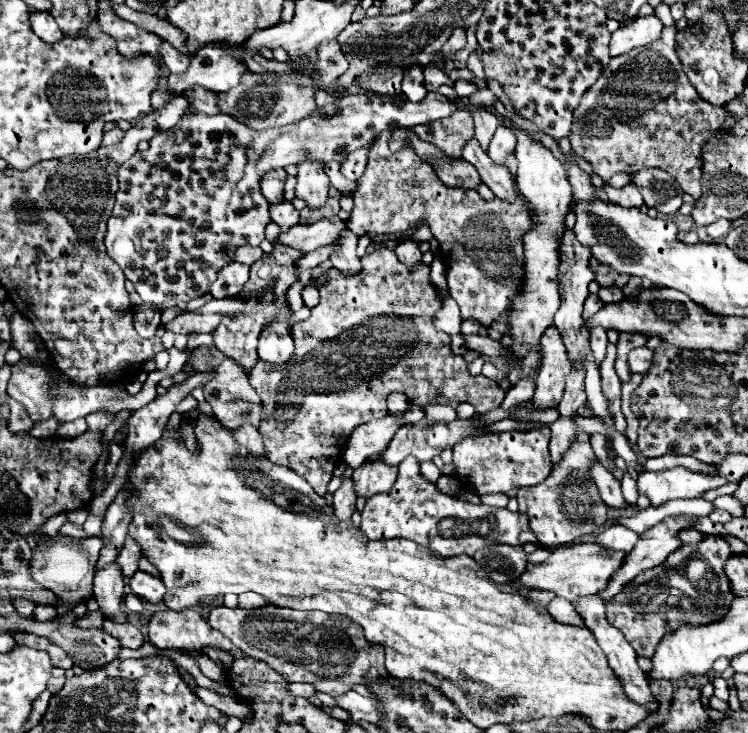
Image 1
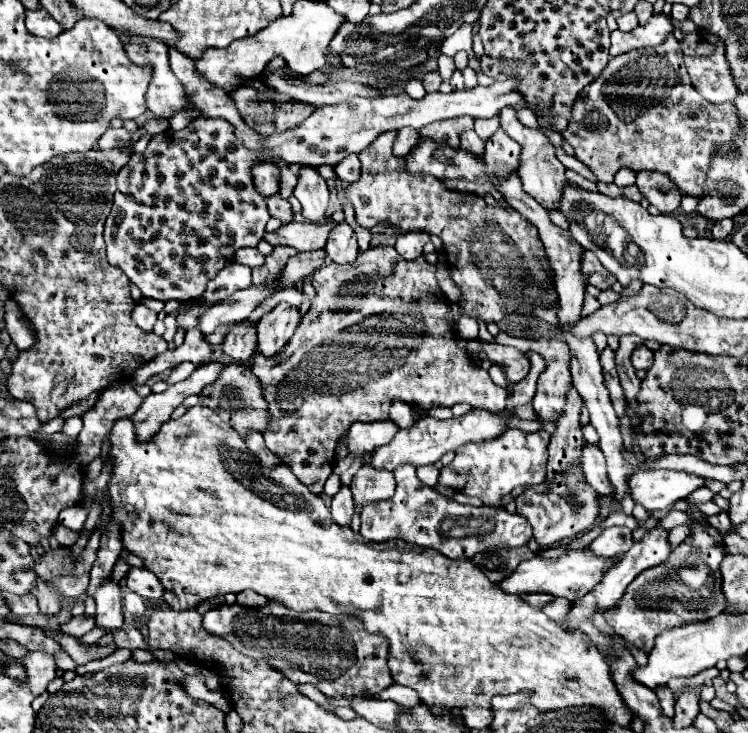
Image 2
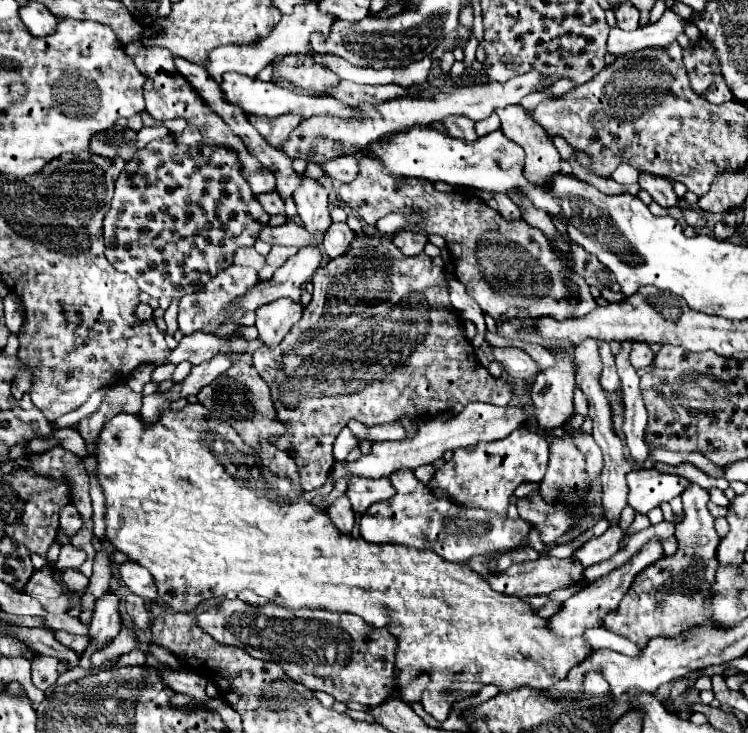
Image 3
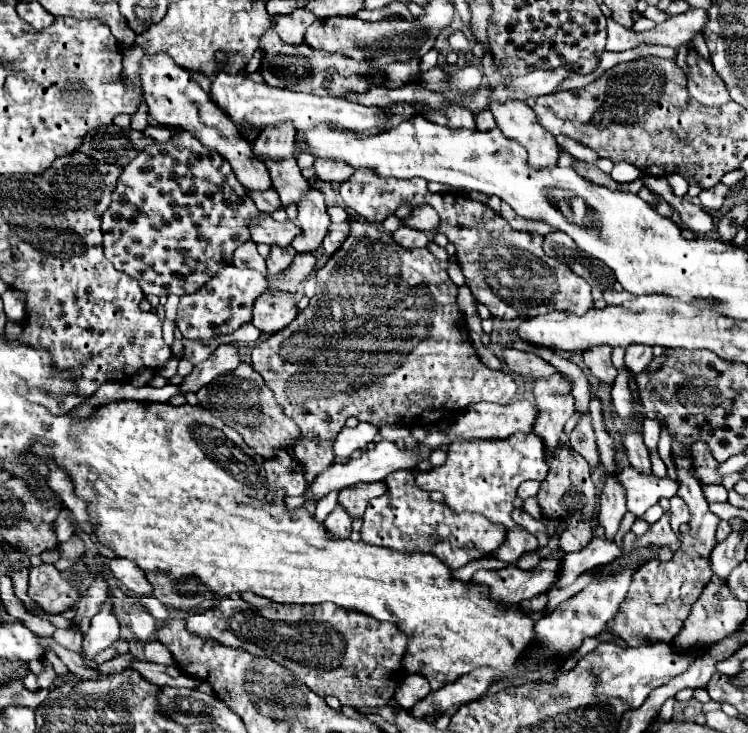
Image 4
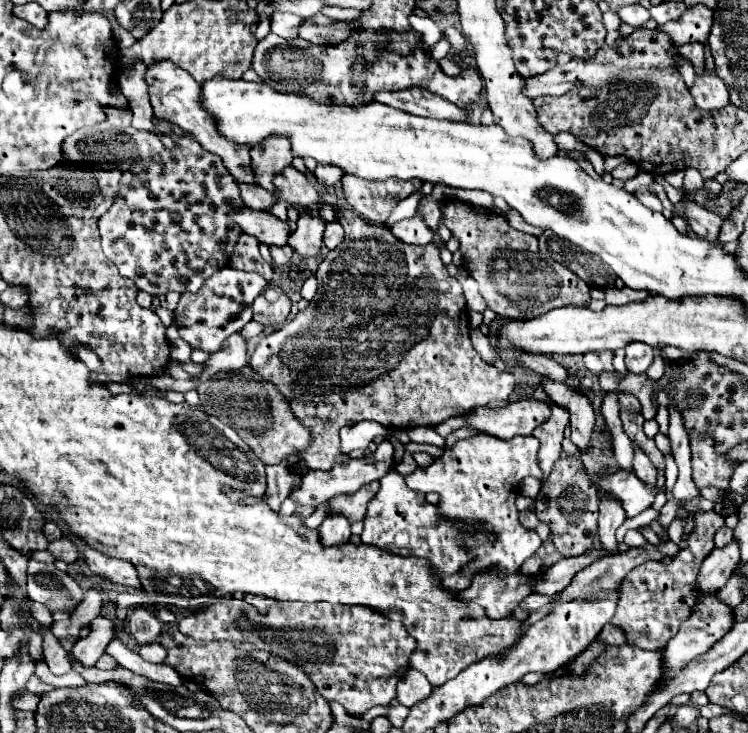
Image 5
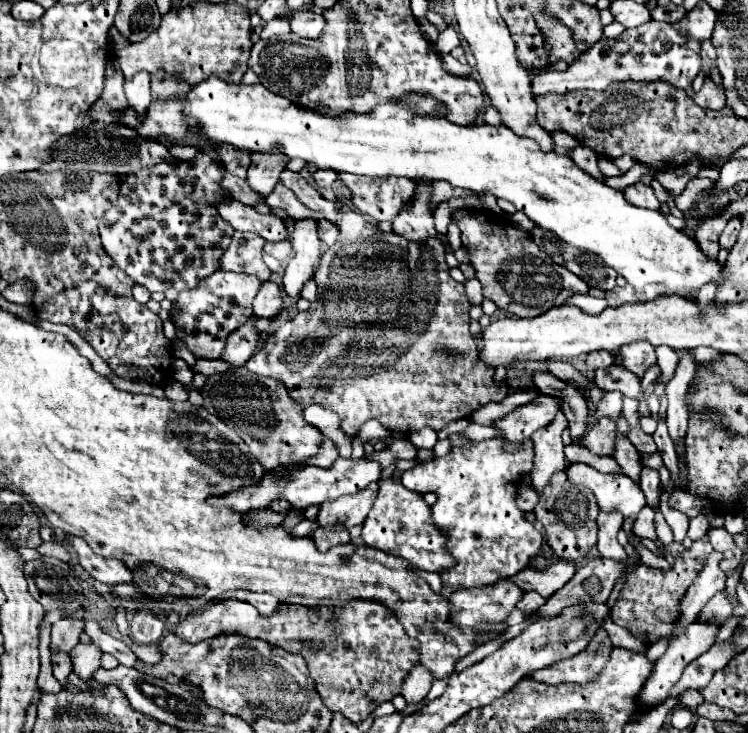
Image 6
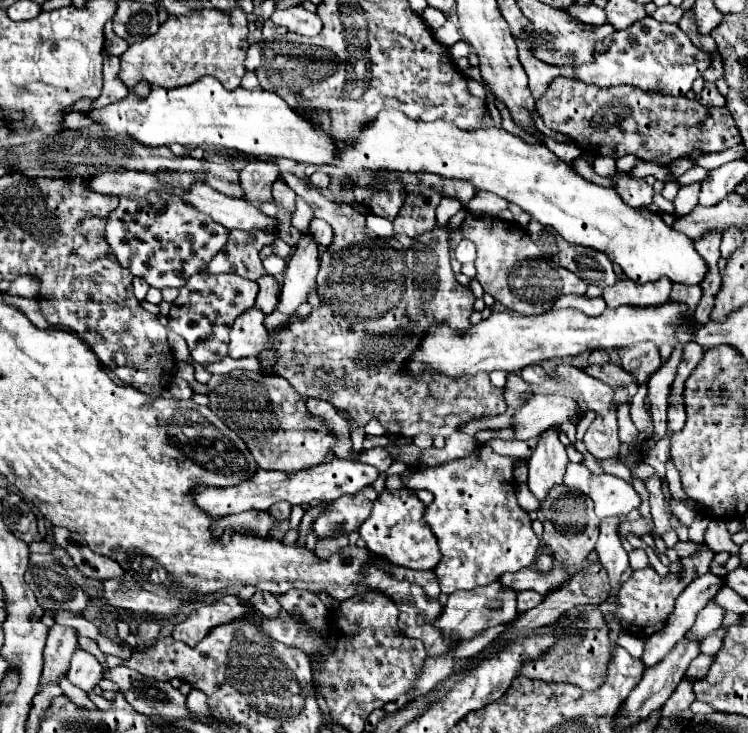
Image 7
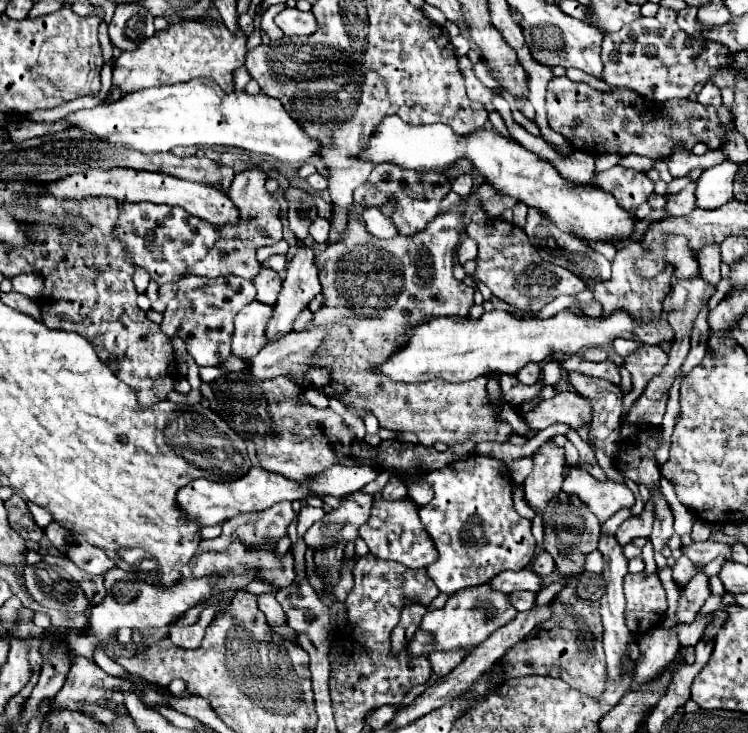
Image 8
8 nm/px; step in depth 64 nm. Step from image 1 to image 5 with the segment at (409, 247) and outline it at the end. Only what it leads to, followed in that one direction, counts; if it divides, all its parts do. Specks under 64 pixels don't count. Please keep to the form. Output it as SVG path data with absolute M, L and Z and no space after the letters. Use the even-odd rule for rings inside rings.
M416 214L408 220L396 222L390 228L390 232L408 244L428 244L428 242L432 242L432 236L434 236L434 230L424 224L424 218L420 214Z

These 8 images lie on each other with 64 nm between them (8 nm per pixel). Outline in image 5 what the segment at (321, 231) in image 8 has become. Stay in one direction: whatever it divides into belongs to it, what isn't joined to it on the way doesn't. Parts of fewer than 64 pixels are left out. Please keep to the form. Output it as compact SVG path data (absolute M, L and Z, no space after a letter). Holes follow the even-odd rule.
M326 222L326 230L324 230L324 244L326 244L326 248L334 250L342 240L344 240L342 226L338 222Z

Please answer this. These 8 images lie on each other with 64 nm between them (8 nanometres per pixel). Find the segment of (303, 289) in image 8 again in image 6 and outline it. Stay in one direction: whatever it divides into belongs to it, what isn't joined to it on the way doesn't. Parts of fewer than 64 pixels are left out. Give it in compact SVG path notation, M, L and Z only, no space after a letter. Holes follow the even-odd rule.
M300 220L296 222L294 234L290 236L294 258L288 262L284 272L284 292L286 298L298 300L304 284L314 276L314 270L320 262L320 240L316 236L316 220Z

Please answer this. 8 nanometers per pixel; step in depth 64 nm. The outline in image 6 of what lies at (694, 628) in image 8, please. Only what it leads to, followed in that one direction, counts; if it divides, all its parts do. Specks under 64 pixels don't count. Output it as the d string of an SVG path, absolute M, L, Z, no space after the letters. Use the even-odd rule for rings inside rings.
M724 590L715 594L715 596L708 601L708 604L704 606L702 614L700 614L700 620L710 620L710 622L716 622L716 624L722 624L726 622L728 618L732 616L732 608L730 608L730 602L726 598L726 592Z

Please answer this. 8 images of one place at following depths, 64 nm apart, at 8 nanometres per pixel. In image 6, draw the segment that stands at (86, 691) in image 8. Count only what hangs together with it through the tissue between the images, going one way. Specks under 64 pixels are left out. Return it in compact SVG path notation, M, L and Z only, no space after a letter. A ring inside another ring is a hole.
M78 644L72 650L72 672L84 682L90 682L94 672L100 668L100 648L96 644Z

